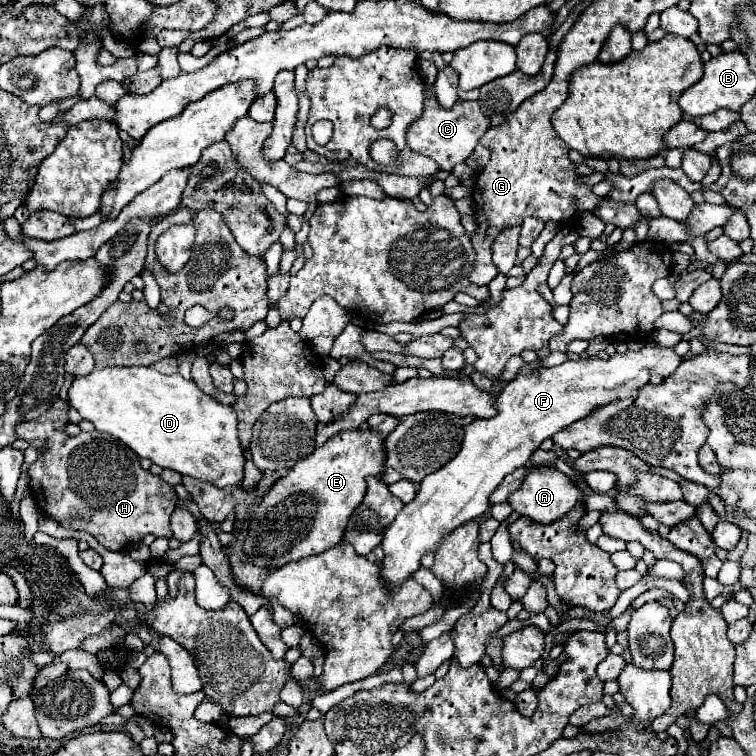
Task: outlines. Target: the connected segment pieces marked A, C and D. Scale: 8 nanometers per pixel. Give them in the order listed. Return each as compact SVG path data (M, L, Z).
M543 467L543 469L535 469L533 473L529 473L523 479L523 485L509 495L509 505L513 507L515 513L529 517L535 523L541 525L549 525L553 521L559 521L563 515L567 515L575 505L585 503L585 493L579 491L579 487L561 471L557 471L555 467Z
M427 93L425 97L425 111L419 121L415 121L407 131L407 143L415 153L421 153L425 157L431 157L439 169L451 171L457 163L465 161L475 145L479 143L481 135L487 131L489 119L479 109L477 101L457 101L453 109L443 109L433 95Z
M105 367L93 369L87 377L75 377L69 387L67 401L79 415L95 425L97 431L109 433L123 441L139 457L151 459L163 469L175 469L181 475L191 475L199 481L213 483L217 487L237 485L243 479L243 449L237 437L237 415L231 407L217 403L193 381L183 379L179 373L163 375L153 367Z

